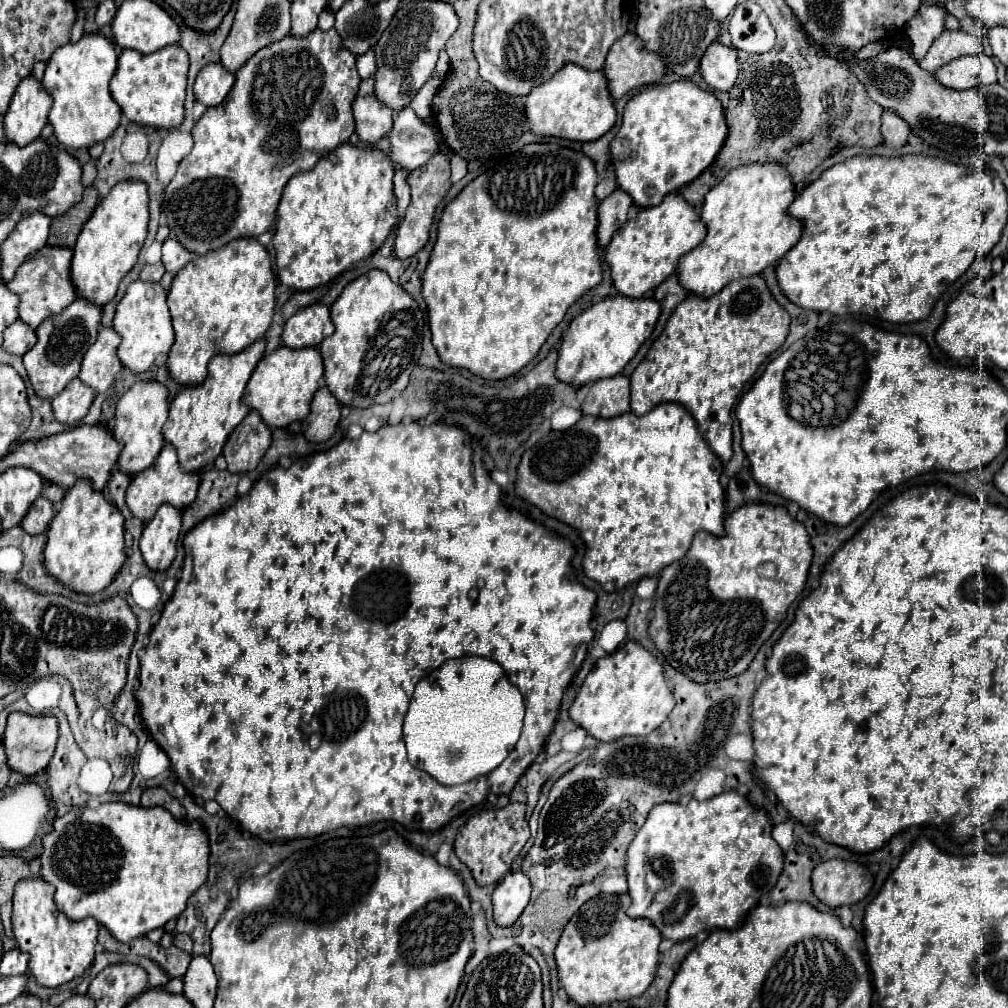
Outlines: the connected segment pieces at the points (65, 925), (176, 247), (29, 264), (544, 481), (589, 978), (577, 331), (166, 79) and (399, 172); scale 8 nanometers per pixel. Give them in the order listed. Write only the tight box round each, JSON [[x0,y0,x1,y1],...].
[[13,878,99,986],[163,236,195,274],[7,246,77,328],[515,402,725,592],[555,894,663,1006],[557,294,661,386],[111,44,189,128],[393,166,409,222]]

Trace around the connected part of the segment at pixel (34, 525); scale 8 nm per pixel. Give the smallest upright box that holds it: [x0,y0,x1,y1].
[21,496,55,534]

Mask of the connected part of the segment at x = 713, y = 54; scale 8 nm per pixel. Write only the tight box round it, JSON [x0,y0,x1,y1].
[701,42,739,90]

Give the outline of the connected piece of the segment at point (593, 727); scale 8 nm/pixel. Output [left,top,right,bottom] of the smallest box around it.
[569,640,675,742]

